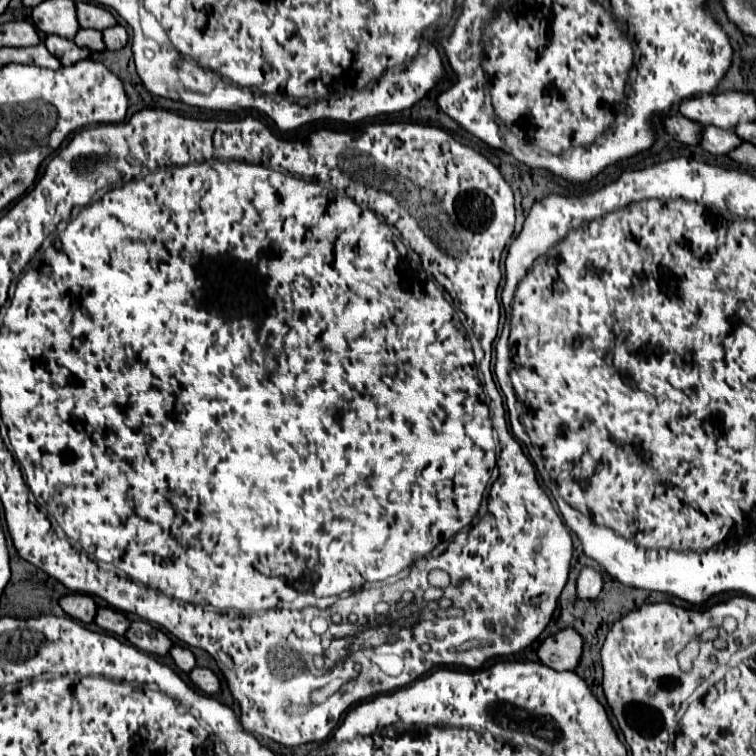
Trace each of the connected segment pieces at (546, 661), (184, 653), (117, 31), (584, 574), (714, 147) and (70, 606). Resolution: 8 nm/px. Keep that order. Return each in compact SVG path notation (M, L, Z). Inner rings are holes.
M572 628L562 630L546 638L536 654L538 660L552 670L574 670L582 654L582 638Z
M172 646L170 648L170 656L174 660L174 664L182 670L182 672L190 672L194 666L196 666L196 660L194 660L194 654L184 648L184 646Z
M112 26L112 28L106 28L102 32L102 38L104 38L104 44L108 50L120 50L126 46L128 42L128 34L126 34L126 28L122 26Z
M584 568L576 580L576 598L594 600L602 590L602 576L594 568Z
M704 126L700 132L700 148L720 156L720 154L728 154L730 150L734 150L734 146L740 146L742 140L732 132L732 130L718 130L714 126Z
M68 594L68 596L62 596L58 600L60 608L74 620L80 620L82 624L90 624L94 620L94 610L96 610L96 604L90 596L86 594Z

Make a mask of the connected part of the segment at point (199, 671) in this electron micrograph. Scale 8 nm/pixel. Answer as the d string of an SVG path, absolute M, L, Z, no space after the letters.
M194 668L194 670L188 674L188 678L190 678L202 692L206 692L206 694L216 694L216 692L220 690L220 680L218 680L218 676L216 676L212 670L208 670L208 668Z

